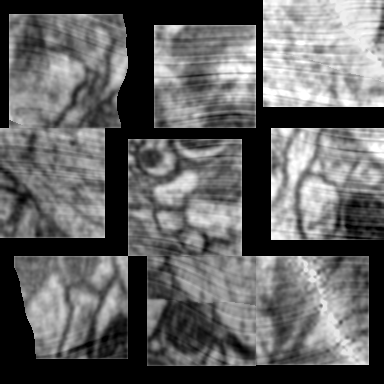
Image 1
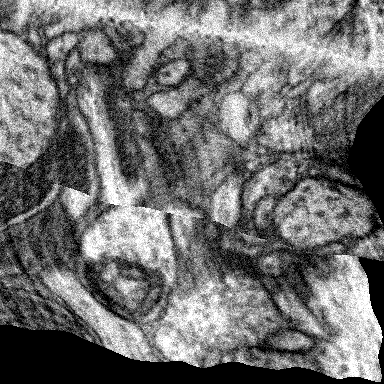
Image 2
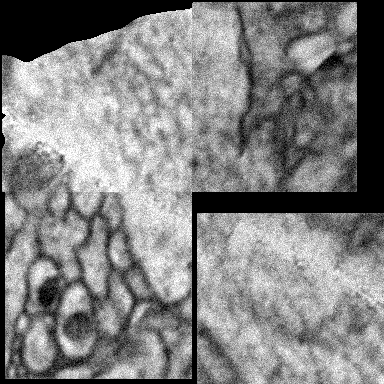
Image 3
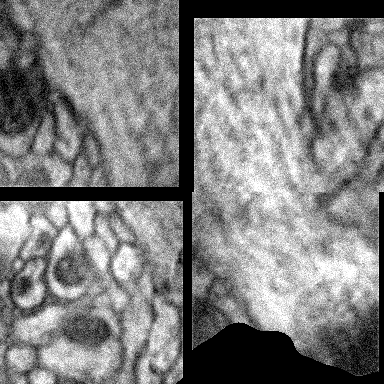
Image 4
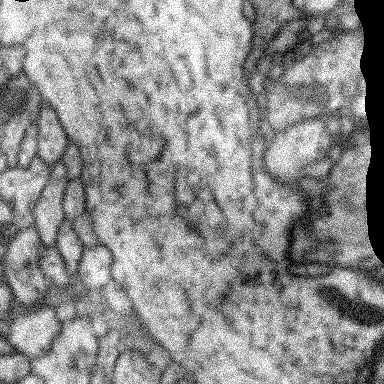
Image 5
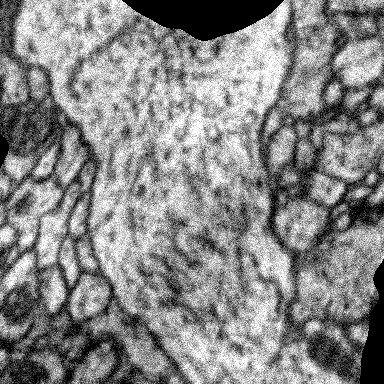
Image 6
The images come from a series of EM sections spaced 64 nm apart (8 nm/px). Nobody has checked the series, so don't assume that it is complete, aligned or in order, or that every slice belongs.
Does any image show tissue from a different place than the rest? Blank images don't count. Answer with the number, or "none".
2

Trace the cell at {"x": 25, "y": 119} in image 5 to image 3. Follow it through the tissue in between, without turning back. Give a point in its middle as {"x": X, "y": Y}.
{"x": 34, "y": 178}

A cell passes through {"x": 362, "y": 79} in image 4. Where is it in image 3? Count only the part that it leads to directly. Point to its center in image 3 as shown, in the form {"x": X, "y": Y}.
{"x": 351, "y": 149}

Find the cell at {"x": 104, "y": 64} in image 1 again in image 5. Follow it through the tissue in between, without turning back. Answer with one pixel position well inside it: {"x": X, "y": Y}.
{"x": 325, "y": 80}

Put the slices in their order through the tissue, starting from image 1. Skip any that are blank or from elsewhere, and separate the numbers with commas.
1, 4, 6, 3, 5

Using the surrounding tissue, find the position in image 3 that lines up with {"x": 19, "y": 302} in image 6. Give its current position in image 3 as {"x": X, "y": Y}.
{"x": 81, "y": 325}

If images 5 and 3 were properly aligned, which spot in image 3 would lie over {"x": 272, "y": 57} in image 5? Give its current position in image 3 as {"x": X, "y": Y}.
{"x": 269, "y": 109}

